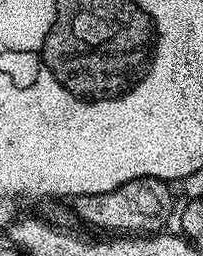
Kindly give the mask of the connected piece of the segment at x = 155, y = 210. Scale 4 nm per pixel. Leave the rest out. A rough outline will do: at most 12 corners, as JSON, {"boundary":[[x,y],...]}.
{"boundary":[[138,178],[69,205],[101,232],[150,236],[171,218],[171,190]]}

